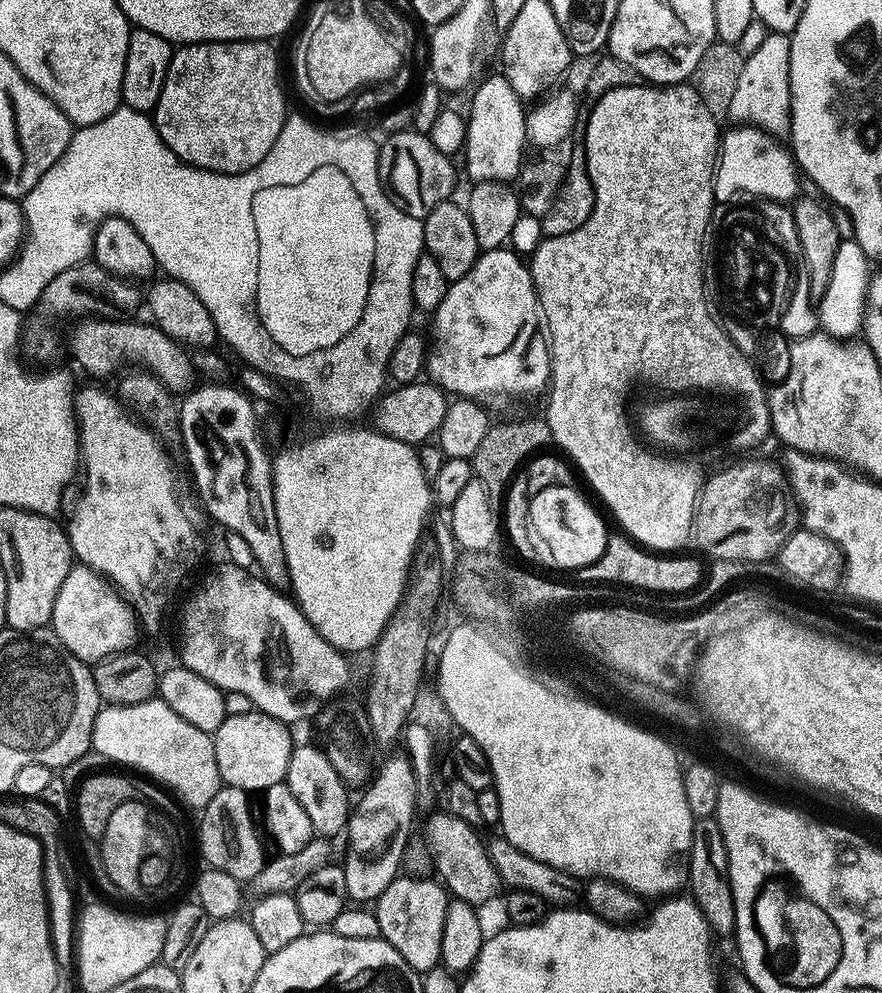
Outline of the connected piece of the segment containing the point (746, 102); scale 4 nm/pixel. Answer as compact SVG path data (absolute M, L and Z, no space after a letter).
M769 32L768 36L754 50L754 54L744 57L742 74L738 74L738 86L734 89L734 98L730 102L728 116L733 121L744 126L757 126L764 132L771 133L777 138L784 138L792 130L792 91L790 90L790 50L792 49L791 39L782 32Z

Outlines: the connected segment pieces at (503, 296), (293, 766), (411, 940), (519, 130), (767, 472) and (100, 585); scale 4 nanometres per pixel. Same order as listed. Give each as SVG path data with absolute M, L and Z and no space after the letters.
M507 247L493 248L481 251L479 258L474 262L474 266L462 278L451 281L448 286L446 298L436 307L434 319L436 319L436 342L432 342L430 351L426 357L426 376L433 384L440 385L445 393L456 398L484 398L480 396L524 396L527 392L536 392L540 387L547 385L550 380L550 349L542 331L542 317L540 314L540 302L536 299L536 283L532 280L532 273L529 265L524 264L515 256L508 252Z
M297 743L290 754L290 766L286 783L290 794L298 798L302 810L310 817L313 833L320 838L336 838L348 827L350 804L348 808L348 794L344 790L346 781L334 770L327 751L323 747L315 748L312 744Z
M400 874L374 901L380 936L390 946L394 946L402 958L406 958L413 970L421 974L440 964L442 922L446 922L450 899L444 885L432 880L419 880L416 876Z
M496 74L489 80L483 80L475 85L477 88L472 96L472 113L467 113L466 116L468 137L464 143L462 161L464 160L464 168L468 171L469 181L512 182L519 177L526 159L526 108L525 105L520 105L523 104L522 98L504 75Z
M764 460L735 464L712 473L704 483L704 489L698 493L690 544L713 561L761 562L767 556L775 557L780 545L790 535L790 527L784 521L788 516L788 500L790 504L786 480L781 469L779 472Z
M74 566L70 574L66 574L66 582L62 582L62 590L58 590L50 627L64 643L66 650L70 650L78 659L85 662L99 662L133 647L132 638L136 632L132 620L134 621L132 610L109 581L90 568Z

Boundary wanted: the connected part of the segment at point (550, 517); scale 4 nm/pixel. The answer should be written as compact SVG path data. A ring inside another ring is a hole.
M554 486L542 490L529 502L529 522L532 523L532 535L560 568L579 570L587 564L593 564L608 541L609 529L604 529L604 520L588 505L588 500L573 487ZM548 551L548 552L547 552Z

